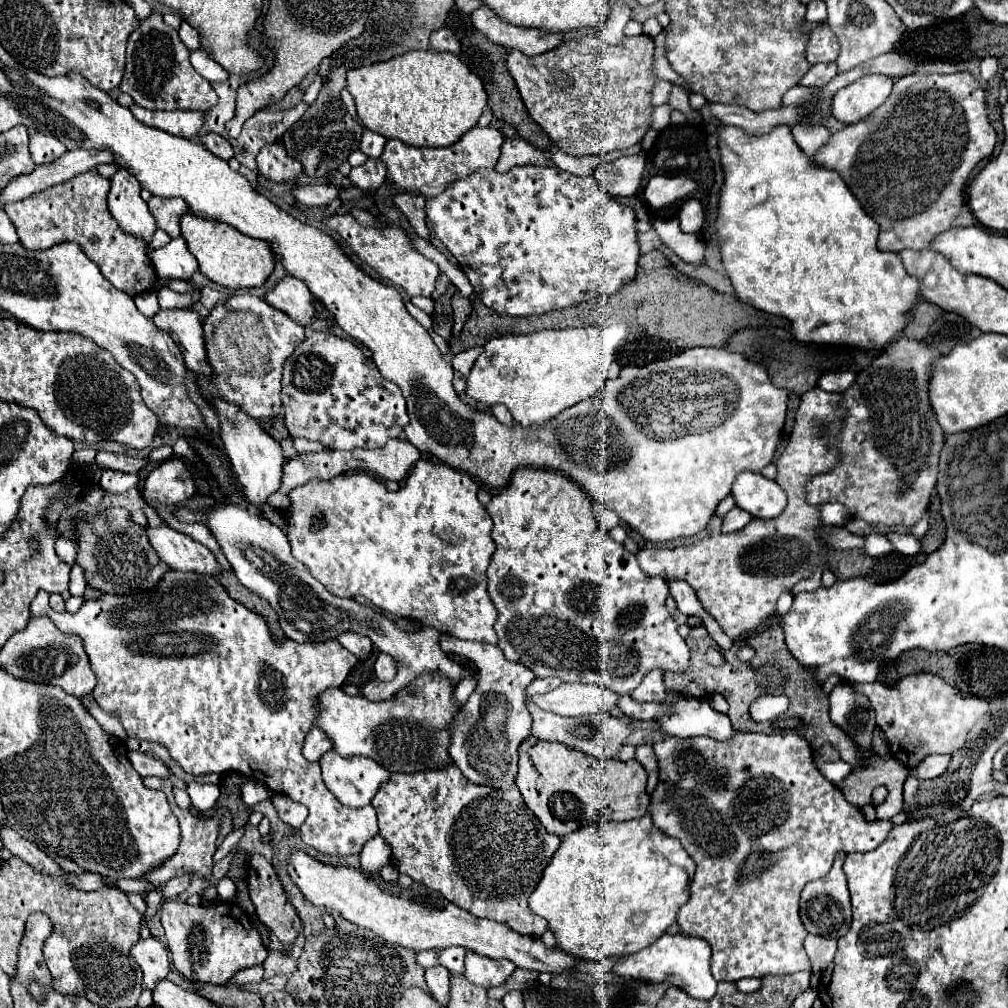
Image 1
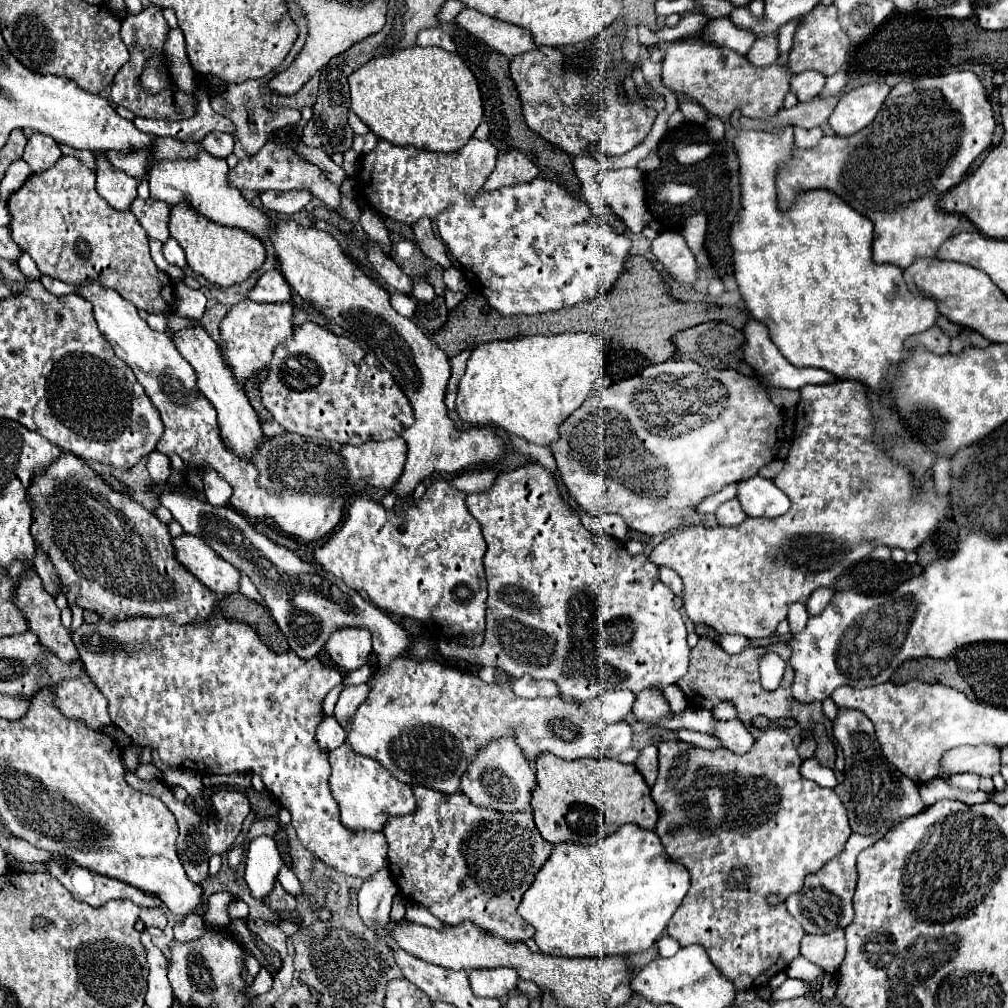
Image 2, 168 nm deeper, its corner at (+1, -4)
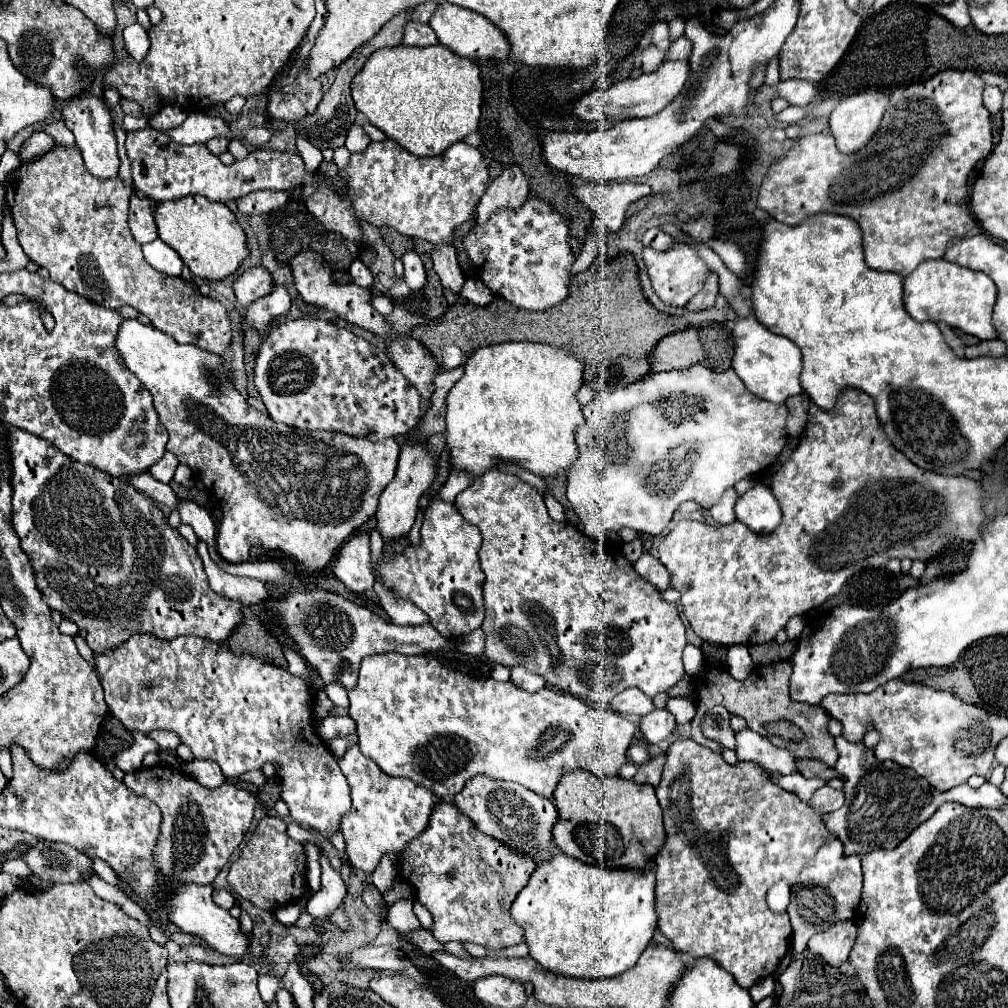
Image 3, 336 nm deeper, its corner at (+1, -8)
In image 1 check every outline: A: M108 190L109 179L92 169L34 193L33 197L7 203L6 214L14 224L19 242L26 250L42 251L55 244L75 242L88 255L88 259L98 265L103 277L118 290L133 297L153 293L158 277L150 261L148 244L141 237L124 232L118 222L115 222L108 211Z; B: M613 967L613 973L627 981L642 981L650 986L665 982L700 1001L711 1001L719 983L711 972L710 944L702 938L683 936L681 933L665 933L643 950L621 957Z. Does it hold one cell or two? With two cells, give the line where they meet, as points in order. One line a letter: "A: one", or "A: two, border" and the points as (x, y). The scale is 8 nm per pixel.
A: one
B: one

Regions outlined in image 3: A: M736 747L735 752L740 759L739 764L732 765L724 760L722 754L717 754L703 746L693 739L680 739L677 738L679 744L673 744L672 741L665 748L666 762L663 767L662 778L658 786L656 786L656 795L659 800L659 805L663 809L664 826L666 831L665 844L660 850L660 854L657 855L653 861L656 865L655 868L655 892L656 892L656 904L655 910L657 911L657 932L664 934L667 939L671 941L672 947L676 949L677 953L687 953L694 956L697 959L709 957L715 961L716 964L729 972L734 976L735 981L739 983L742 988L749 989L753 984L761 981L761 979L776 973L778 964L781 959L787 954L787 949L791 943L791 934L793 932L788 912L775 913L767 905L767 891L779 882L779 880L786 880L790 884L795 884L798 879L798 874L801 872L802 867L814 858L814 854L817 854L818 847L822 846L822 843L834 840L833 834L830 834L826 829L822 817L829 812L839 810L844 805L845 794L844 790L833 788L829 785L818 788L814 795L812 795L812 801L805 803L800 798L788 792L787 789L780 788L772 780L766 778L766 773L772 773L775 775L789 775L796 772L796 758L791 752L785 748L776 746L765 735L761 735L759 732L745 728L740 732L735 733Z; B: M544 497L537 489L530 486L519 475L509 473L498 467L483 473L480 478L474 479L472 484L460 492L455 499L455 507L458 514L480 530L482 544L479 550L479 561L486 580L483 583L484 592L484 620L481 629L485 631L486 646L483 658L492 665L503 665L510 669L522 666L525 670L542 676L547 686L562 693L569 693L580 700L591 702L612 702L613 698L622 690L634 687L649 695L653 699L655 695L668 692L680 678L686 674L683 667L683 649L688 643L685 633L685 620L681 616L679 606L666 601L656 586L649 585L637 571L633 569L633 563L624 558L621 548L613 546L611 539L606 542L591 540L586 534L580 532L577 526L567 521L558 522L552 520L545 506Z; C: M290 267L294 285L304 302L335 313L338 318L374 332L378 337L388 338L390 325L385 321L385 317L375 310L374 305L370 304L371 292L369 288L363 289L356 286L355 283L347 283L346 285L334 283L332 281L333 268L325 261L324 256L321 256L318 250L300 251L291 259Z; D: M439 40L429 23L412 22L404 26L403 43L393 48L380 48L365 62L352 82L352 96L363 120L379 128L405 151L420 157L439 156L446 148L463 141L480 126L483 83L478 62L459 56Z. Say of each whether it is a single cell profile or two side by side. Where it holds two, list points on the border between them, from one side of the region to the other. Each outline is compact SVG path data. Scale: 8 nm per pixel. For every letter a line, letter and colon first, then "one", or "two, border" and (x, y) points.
A: two, border (740, 761), (753, 761), (765, 773)
B: one
C: one
D: two, border (437, 43), (424, 46), (402, 45)

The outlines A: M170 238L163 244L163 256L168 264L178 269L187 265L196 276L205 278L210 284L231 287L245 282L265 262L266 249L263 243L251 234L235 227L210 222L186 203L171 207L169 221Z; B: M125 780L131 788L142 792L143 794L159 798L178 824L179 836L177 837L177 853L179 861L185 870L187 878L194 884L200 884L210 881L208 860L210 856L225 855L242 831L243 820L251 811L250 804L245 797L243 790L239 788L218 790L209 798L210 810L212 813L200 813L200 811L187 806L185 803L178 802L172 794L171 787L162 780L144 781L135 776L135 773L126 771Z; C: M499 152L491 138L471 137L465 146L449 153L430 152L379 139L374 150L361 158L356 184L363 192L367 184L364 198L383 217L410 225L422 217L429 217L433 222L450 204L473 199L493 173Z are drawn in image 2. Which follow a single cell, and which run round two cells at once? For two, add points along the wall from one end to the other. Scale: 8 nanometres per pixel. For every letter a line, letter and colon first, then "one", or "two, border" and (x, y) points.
A: two, border (170, 237), (178, 243), (188, 264)
B: one
C: one

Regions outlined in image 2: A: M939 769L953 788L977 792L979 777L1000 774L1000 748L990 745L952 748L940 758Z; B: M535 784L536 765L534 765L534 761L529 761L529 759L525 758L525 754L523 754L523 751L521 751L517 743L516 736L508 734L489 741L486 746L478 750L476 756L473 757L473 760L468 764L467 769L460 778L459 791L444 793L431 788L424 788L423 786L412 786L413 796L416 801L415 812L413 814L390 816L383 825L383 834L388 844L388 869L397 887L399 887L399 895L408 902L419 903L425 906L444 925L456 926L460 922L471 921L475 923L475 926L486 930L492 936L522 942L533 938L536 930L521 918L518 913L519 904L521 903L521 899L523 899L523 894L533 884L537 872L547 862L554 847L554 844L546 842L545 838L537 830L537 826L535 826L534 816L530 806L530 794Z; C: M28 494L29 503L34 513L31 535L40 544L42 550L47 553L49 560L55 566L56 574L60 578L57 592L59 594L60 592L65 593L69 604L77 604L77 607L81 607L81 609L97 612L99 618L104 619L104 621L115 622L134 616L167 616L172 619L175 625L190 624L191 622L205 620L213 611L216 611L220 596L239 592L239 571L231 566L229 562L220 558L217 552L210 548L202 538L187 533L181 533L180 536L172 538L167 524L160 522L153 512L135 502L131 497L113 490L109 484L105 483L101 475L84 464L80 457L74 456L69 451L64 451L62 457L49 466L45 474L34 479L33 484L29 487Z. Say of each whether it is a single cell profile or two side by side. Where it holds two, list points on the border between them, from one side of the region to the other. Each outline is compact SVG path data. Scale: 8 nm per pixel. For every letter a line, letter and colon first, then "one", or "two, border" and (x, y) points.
A: two, border (946, 776), (959, 772), (972, 772), (978, 777)
B: two, border (460, 790), (476, 805), (490, 806), (502, 812), (517, 810), (531, 812)
C: two, border (172, 538), (170, 542), (174, 559), (219, 596)

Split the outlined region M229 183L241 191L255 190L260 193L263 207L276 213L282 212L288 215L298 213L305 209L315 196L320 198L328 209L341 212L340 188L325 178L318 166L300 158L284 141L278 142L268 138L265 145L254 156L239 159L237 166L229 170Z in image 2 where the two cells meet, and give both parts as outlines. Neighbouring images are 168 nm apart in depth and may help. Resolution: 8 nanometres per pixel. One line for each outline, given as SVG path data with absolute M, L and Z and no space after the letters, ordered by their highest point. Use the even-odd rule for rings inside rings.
M268 138L267 142L254 156L239 159L237 166L229 170L229 183L241 191L255 190L262 193L268 190L288 191L307 190L313 197L320 198L328 209L341 212L341 193L338 186L334 186L330 180L320 173L320 168L314 166L312 162L300 158L296 151L292 150L287 142L273 141Z
M307 190L273 191L260 193L263 207L276 213L282 212L288 215L298 213L313 199L313 194Z

